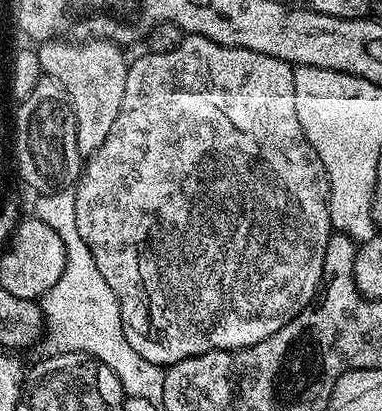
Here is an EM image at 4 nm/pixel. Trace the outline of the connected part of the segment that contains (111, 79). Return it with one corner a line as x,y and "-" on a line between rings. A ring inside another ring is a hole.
51,40
37,47
43,75
60,80
60,84
66,89
66,98
70,101
70,110
74,114
76,124
78,152
83,156
93,154
104,142
120,113
120,104
124,100
128,58
118,50
121,49
115,43
101,40

